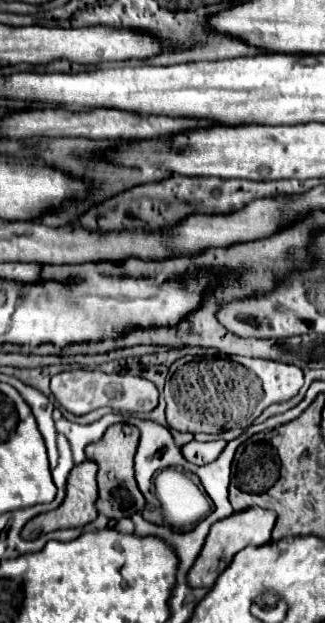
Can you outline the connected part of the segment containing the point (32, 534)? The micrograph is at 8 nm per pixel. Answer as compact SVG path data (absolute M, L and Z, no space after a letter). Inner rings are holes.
M83 461L79 465L75 465L69 473L69 479L67 479L67 495L63 499L63 503L49 511L49 513L41 513L37 517L33 517L21 531L21 537L23 539L37 539L39 535L43 533L49 533L49 531L57 531L57 529L69 529L69 527L83 527L87 523L91 523L95 517L97 517L97 509L95 509L95 501L97 501L97 481L95 481L95 475L97 475L97 465L93 461Z

